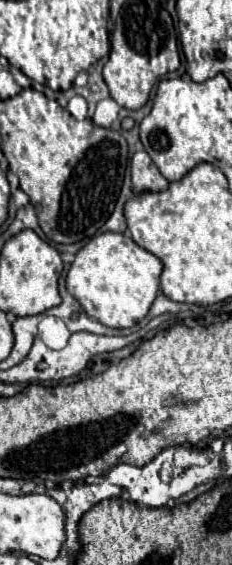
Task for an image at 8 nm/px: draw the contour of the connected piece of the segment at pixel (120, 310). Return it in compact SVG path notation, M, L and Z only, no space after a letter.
M101 233L95 235L85 247L79 249L79 253L75 255L75 261L71 263L71 269L67 273L67 291L79 301L79 305L85 309L85 313L93 319L97 319L99 323L107 325L107 327L117 327L117 329L127 329L133 327L135 323L139 323L149 307L153 305L157 291L159 291L159 275L161 275L161 261L145 251L143 247L139 247L129 233Z

